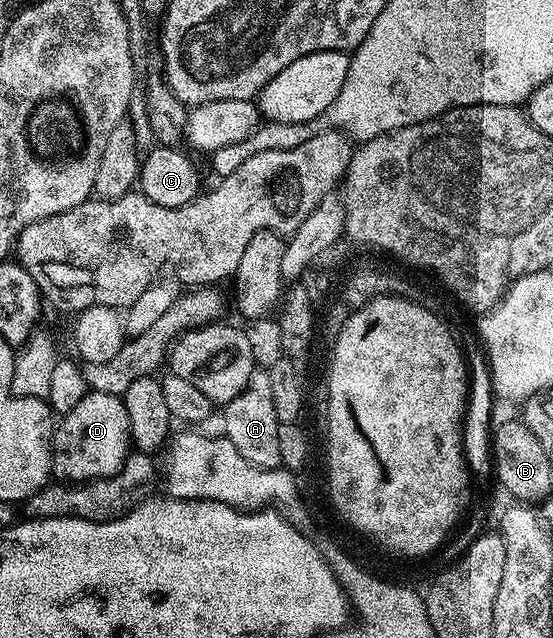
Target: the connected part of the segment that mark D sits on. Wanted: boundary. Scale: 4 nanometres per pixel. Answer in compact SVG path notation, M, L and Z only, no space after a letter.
M89 391L88 395L74 406L74 410L59 417L52 434L52 476L60 482L83 482L110 478L122 470L126 458L133 447L130 434L130 418L126 418L126 406L123 399L110 394Z

